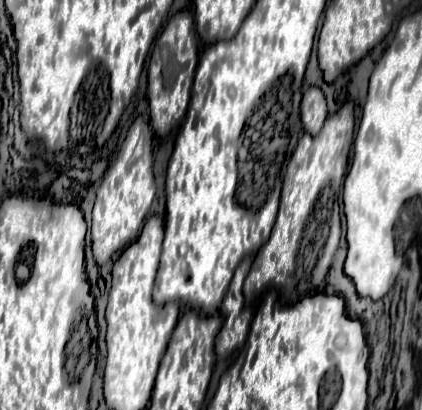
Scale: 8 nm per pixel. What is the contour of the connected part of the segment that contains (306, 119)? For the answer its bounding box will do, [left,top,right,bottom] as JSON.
[299,88,327,136]

